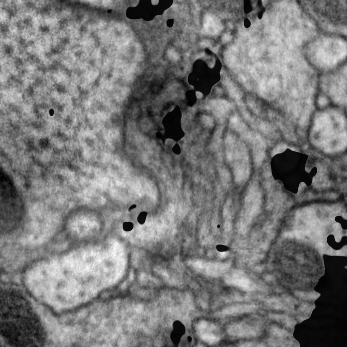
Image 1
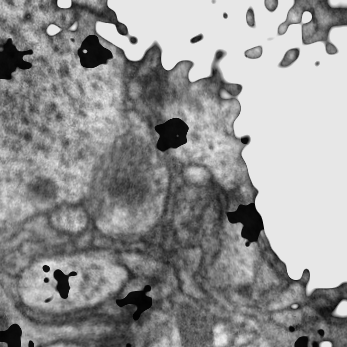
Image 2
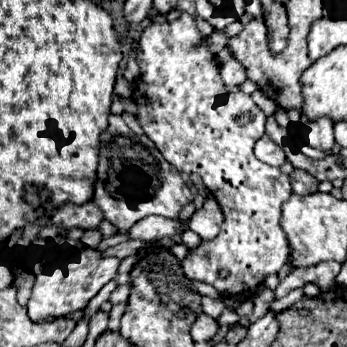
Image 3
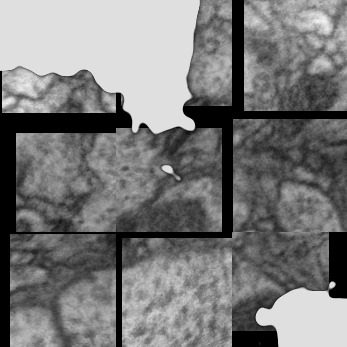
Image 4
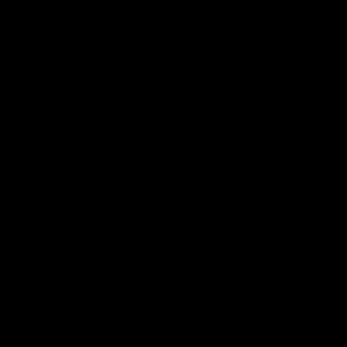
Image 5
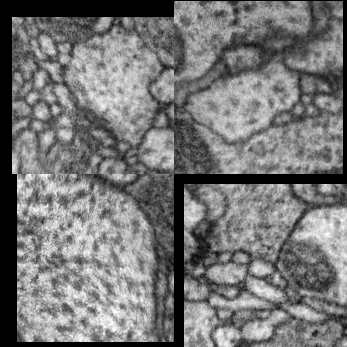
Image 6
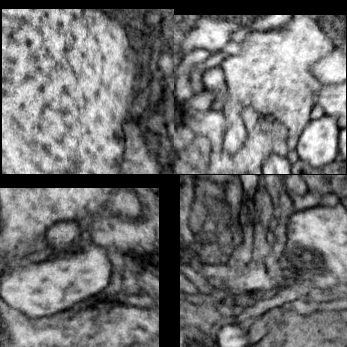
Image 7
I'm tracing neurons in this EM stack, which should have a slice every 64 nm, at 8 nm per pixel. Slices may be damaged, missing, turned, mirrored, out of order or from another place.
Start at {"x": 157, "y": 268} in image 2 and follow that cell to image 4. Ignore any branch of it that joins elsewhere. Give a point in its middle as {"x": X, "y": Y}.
{"x": 269, "y": 182}

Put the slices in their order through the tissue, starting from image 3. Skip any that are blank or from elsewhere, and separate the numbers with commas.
3, 4, 2, 7, 1, 6

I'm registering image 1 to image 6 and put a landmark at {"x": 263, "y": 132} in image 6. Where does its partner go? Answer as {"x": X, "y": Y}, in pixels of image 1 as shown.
{"x": 90, "y": 306}

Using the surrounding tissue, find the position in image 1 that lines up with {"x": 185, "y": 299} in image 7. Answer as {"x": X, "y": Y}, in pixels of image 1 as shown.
{"x": 166, "y": 293}

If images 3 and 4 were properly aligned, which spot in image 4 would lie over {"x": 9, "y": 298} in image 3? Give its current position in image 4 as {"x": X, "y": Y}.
{"x": 320, "y": 250}

